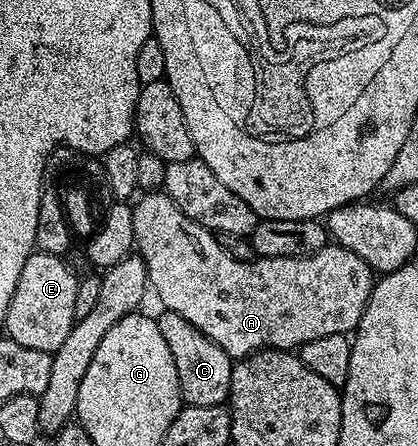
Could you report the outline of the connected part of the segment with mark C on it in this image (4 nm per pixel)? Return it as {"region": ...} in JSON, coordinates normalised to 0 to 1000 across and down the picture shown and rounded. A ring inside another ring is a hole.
{"region":[[[388,700],[388,711],[373,713],[380,742],[390,742],[390,760],[400,760],[400,778],[409,778],[409,805],[419,805],[419,832],[428,832],[428,868],[433,895],[443,908],[474,908],[476,913],[505,913],[507,908],[538,908],[548,895],[553,868],[553,832],[560,803],[533,787],[486,742],[457,733],[438,706]]]}

